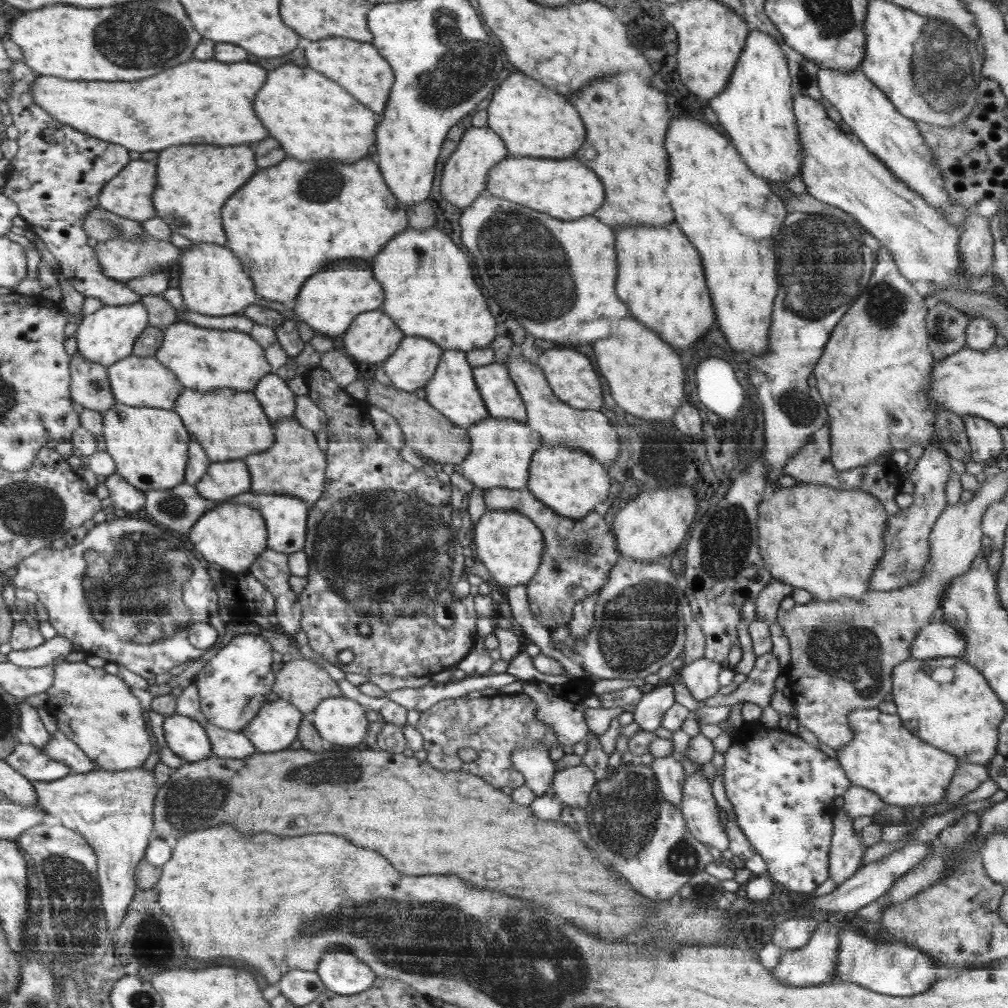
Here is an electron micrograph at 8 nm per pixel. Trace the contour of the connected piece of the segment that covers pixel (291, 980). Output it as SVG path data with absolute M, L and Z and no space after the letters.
M299 968L283 974L277 983L280 986L280 992L299 1007L310 1004L320 993L326 990L316 971Z

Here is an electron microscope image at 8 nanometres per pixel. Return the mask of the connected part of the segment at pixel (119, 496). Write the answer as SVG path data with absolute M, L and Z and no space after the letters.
M116 472L114 475L108 476L105 485L110 492L113 503L119 508L138 512L146 506L147 492L134 486L120 473Z

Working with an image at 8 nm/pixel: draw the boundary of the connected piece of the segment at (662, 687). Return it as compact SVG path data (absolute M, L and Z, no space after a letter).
M672 679L658 684L651 692L643 693L635 706L634 722L639 724L641 730L655 731L661 726L665 712L677 702L674 696Z

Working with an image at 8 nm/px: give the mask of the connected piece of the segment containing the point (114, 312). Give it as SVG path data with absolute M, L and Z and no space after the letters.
M143 302L130 305L106 305L92 315L88 315L74 328L77 337L78 353L107 367L132 356L136 344L150 326L150 312Z

